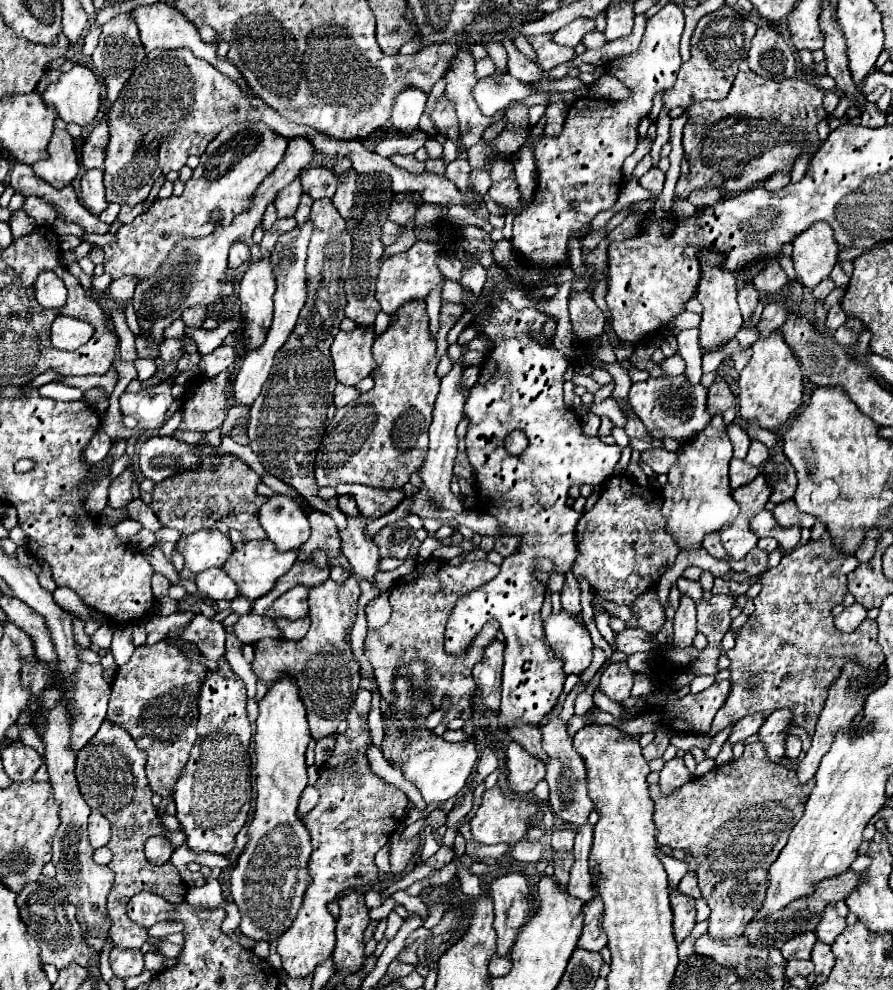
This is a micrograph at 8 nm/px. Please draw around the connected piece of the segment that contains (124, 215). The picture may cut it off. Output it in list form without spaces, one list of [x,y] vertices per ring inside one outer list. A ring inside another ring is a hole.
[[[138,204],[138,206],[122,206],[120,208],[120,214],[118,214],[118,222],[122,222],[122,224],[126,224],[126,222],[132,222],[134,220],[134,216],[136,214],[140,214],[140,212],[144,212],[144,210],[148,210],[148,206],[144,206],[144,204]]]

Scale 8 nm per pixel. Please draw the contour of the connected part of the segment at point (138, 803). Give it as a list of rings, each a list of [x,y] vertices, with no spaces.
[[[104,720],[100,730],[96,732],[96,736],[76,752],[76,778],[78,778],[78,784],[80,784],[80,792],[82,792],[84,800],[88,802],[88,806],[98,810],[112,824],[112,838],[108,842],[108,848],[112,850],[114,856],[112,856],[108,868],[114,870],[114,886],[112,886],[112,890],[108,894],[108,904],[106,904],[108,906],[108,916],[112,920],[110,938],[112,938],[114,946],[118,946],[118,948],[136,948],[136,950],[142,948],[142,944],[148,938],[148,932],[144,928],[132,924],[126,918],[128,900],[136,892],[140,892],[140,888],[150,888],[152,892],[164,896],[170,902],[182,902],[184,896],[186,896],[186,890],[188,890],[188,886],[182,882],[182,878],[180,878],[180,874],[178,874],[178,870],[174,868],[172,862],[156,866],[144,854],[144,844],[146,844],[146,840],[150,836],[167,837],[172,843],[179,846],[181,843],[186,842],[186,836],[183,831],[169,832],[166,828],[162,828],[160,822],[158,822],[158,812],[152,806],[152,790],[148,788],[148,778],[146,778],[146,758],[148,758],[146,752],[136,746],[136,742],[128,736],[128,732],[124,732],[124,728],[116,728],[114,724],[108,724],[108,720]]]

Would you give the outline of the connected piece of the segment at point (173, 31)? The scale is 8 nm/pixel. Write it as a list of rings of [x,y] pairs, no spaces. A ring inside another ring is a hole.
[[[156,2],[156,4],[150,4],[150,6],[138,6],[132,14],[134,14],[134,20],[136,20],[136,24],[138,24],[140,40],[142,40],[144,48],[146,48],[146,52],[152,52],[154,48],[162,48],[162,50],[188,48],[188,50],[192,50],[192,54],[194,54],[196,58],[210,62],[216,70],[220,70],[220,72],[226,74],[232,82],[236,82],[236,84],[242,88],[242,92],[254,96],[254,94],[250,92],[250,88],[248,88],[244,76],[240,74],[240,70],[238,70],[228,58],[220,58],[220,56],[218,56],[218,48],[216,48],[216,44],[204,42],[204,40],[200,38],[198,30],[196,30],[196,26],[194,26],[194,24],[192,24],[192,22],[180,12],[180,10],[176,10],[176,8],[172,8],[172,6],[164,4],[164,2]]]

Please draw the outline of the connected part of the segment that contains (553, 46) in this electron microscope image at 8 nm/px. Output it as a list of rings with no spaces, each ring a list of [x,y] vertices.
[[[540,34],[540,36],[528,36],[528,42],[536,50],[536,64],[542,70],[552,70],[560,64],[572,62],[576,58],[576,52],[572,46],[560,46],[552,40],[552,34]]]

